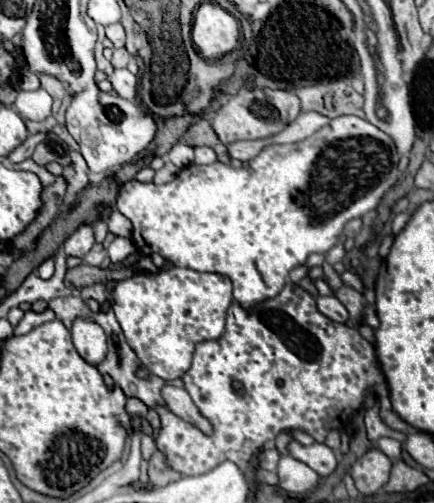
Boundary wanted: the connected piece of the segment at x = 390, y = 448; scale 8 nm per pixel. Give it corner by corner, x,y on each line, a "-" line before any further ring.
380,438
378,440
378,448
390,458
390,460
400,460
400,450
402,450
402,444
394,438

